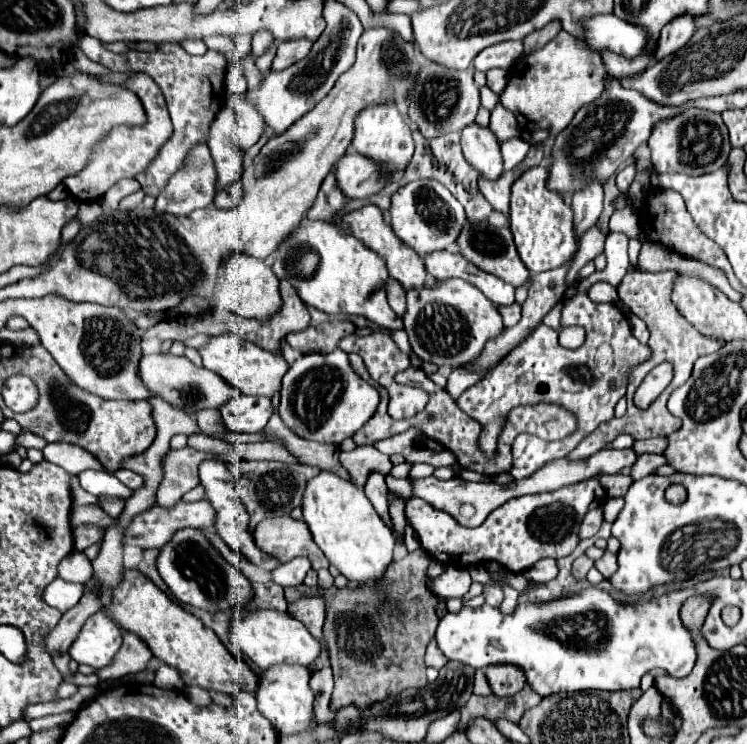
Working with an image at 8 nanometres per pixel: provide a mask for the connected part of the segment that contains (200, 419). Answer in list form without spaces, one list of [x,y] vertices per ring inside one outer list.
[[[216,408],[196,412],[196,422],[202,428],[202,432],[208,436],[218,436],[218,434],[226,432],[226,426],[222,424],[222,416]]]

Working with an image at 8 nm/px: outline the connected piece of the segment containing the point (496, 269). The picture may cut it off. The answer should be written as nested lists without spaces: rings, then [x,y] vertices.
[[[466,222],[462,226],[462,230],[460,230],[460,234],[458,234],[456,244],[458,244],[458,252],[466,260],[470,260],[472,264],[476,264],[484,272],[502,278],[504,282],[508,282],[512,286],[522,286],[530,278],[528,268],[522,264],[522,260],[520,260],[520,256],[516,252],[510,228],[494,228],[488,222],[478,222],[478,224]]]

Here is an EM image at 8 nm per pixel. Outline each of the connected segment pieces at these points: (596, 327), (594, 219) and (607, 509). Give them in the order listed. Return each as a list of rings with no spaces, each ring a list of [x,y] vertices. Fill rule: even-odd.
[[[598,272],[592,274],[588,280],[582,280],[578,296],[566,300],[562,310],[562,326],[582,326],[586,330],[586,342],[578,350],[562,348],[558,344],[558,332],[540,324],[498,366],[494,366],[484,378],[480,378],[458,398],[456,404],[460,406],[460,410],[476,418],[484,426],[480,448],[488,454],[488,458],[494,456],[498,432],[502,432],[506,414],[514,406],[560,402],[564,408],[570,408],[578,416],[578,430],[574,432],[574,436],[550,442],[550,460],[568,456],[602,422],[614,418],[616,402],[626,394],[630,370],[650,356],[650,348],[634,338],[628,320],[614,304],[596,304],[588,298],[586,282],[598,280],[604,280]]]
[[[590,184],[590,188],[584,188],[582,192],[576,192],[572,196],[572,210],[574,210],[574,234],[580,240],[592,226],[598,224],[598,218],[602,214],[602,200],[604,190],[600,184]]]
[[[610,498],[606,504],[604,504],[604,520],[606,522],[614,522],[618,512],[622,510],[622,504],[624,504],[624,498]]]

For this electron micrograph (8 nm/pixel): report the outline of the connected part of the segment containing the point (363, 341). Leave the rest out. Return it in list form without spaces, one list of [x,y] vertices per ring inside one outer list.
[[[372,332],[370,336],[350,334],[338,342],[338,348],[346,354],[360,354],[372,380],[386,388],[386,382],[392,382],[396,372],[402,372],[410,366],[410,358],[394,344],[388,332]]]

